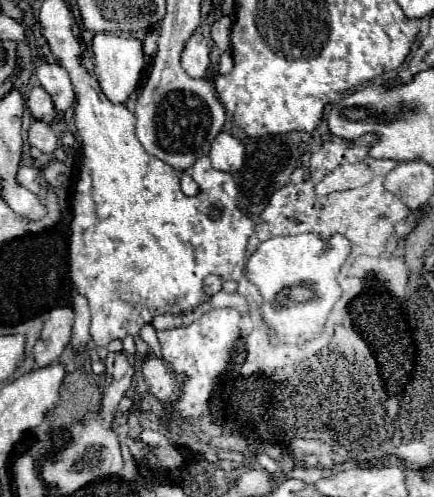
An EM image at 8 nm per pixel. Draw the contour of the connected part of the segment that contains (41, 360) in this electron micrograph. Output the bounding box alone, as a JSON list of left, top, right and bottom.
[33,307,73,367]

